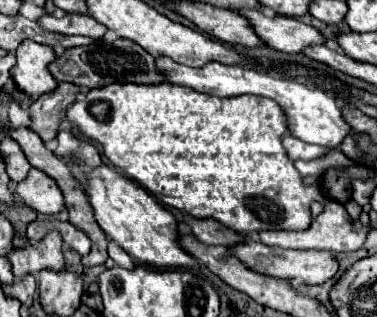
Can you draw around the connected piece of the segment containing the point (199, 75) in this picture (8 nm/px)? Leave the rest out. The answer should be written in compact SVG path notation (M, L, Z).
M163 55L155 59L157 59L157 73L163 77L163 81L169 81L173 85L185 85L199 93L217 95L217 97L233 97L233 95L247 93L247 95L261 95L261 97L269 97L277 101L285 113L289 133L299 137L305 143L315 143L323 147L339 147L351 129L341 117L341 105L337 97L333 97L331 93L319 87L311 87L311 85L297 83L291 79L281 79L273 73L257 73L245 67L225 67L217 61L195 69L195 67L187 67L181 63L173 63L173 59L163 57Z

